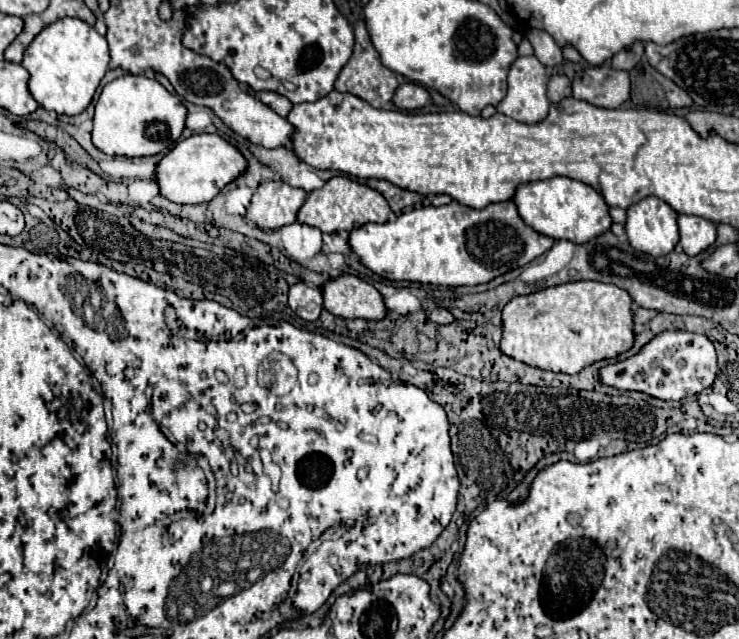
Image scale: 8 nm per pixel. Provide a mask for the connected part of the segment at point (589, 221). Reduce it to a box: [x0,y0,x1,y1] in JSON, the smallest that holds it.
[513,176,613,244]

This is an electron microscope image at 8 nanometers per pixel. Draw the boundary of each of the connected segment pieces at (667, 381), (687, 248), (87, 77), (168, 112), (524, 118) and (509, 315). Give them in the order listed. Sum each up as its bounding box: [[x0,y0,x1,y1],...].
[[599,330,717,400],[677,214,717,256],[23,18,109,116],[93,74,187,156],[497,58,549,124],[501,282,633,374]]

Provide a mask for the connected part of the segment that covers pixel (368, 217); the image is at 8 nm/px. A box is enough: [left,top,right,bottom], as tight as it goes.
[297,176,389,234]

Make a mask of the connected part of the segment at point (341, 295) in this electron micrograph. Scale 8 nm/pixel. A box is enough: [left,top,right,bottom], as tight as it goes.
[321,274,385,318]

